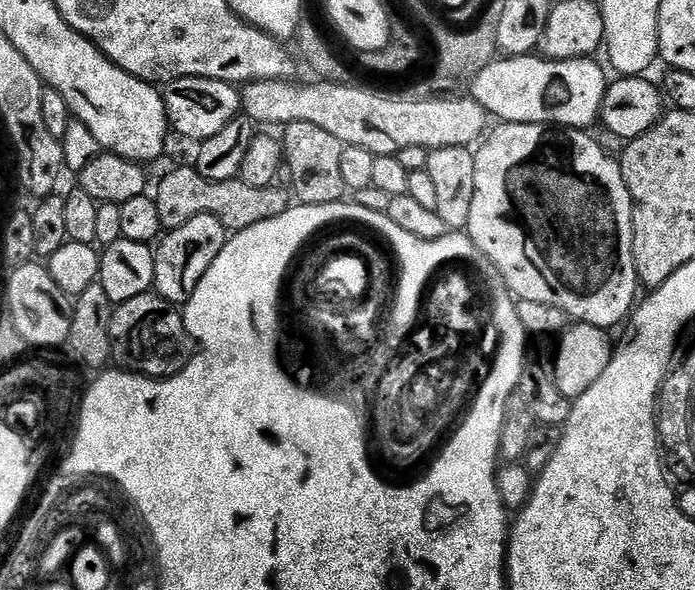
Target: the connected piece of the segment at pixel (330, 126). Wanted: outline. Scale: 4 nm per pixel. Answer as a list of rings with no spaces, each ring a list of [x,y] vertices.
[[[254,80],[242,88],[242,112],[249,116],[253,124],[280,124],[287,126],[294,122],[311,122],[313,126],[322,126],[322,130],[334,134],[344,145],[361,147],[377,156],[394,156],[408,146],[420,146],[429,150],[458,146],[466,148],[475,145],[485,135],[490,117],[478,101],[463,94],[448,94],[443,98],[425,98],[418,102],[403,103],[398,94],[375,92],[372,88],[359,88],[356,82],[350,84],[292,84],[286,80]]]

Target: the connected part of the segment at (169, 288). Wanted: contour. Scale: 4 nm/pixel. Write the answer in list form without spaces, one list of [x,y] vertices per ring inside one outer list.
[[[198,214],[194,218],[190,218],[190,222],[185,222],[183,226],[165,231],[154,248],[156,253],[154,262],[155,295],[177,306],[187,304],[194,294],[198,282],[202,282],[202,274],[206,274],[206,270],[210,270],[214,258],[218,258],[218,254],[222,254],[222,246],[228,240],[229,235],[228,229],[222,226],[222,222],[218,218],[214,218],[214,214]]]

